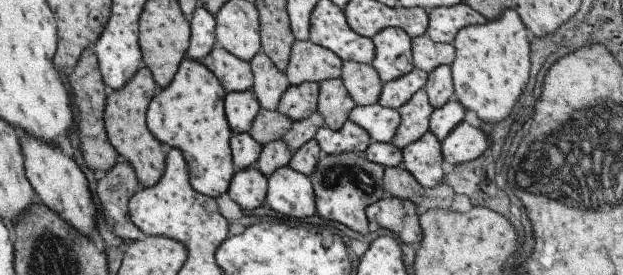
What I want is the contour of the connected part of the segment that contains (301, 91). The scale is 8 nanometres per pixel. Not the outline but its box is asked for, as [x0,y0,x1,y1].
[277,82,318,122]

